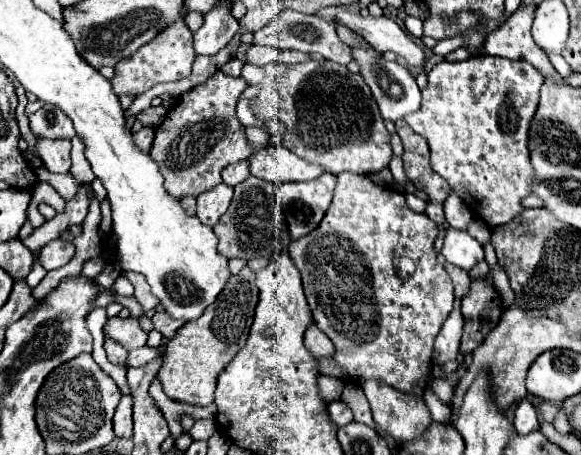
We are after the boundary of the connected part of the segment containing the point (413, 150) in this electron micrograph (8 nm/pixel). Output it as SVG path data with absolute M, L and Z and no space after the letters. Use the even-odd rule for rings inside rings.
M405 121L395 123L395 127L397 127L397 135L401 137L403 147L405 147L403 165L405 165L405 173L409 177L409 181L417 189L425 191L431 201L441 201L443 203L451 189L447 187L447 181L443 181L431 169L427 141L421 135L417 135L415 131L411 131L411 127Z

